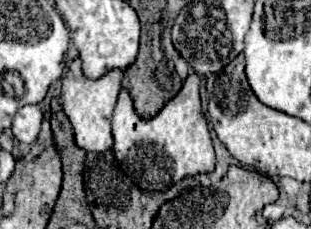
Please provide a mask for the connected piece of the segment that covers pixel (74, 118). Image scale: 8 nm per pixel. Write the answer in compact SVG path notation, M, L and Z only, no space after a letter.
M73 63L63 77L63 95L65 95L65 115L69 117L73 131L75 131L75 141L81 149L85 151L107 151L113 147L113 135L111 135L111 115L113 107L117 103L117 95L121 91L121 81L123 81L123 71L113 69L101 79L87 79L83 71L79 69L79 63Z

